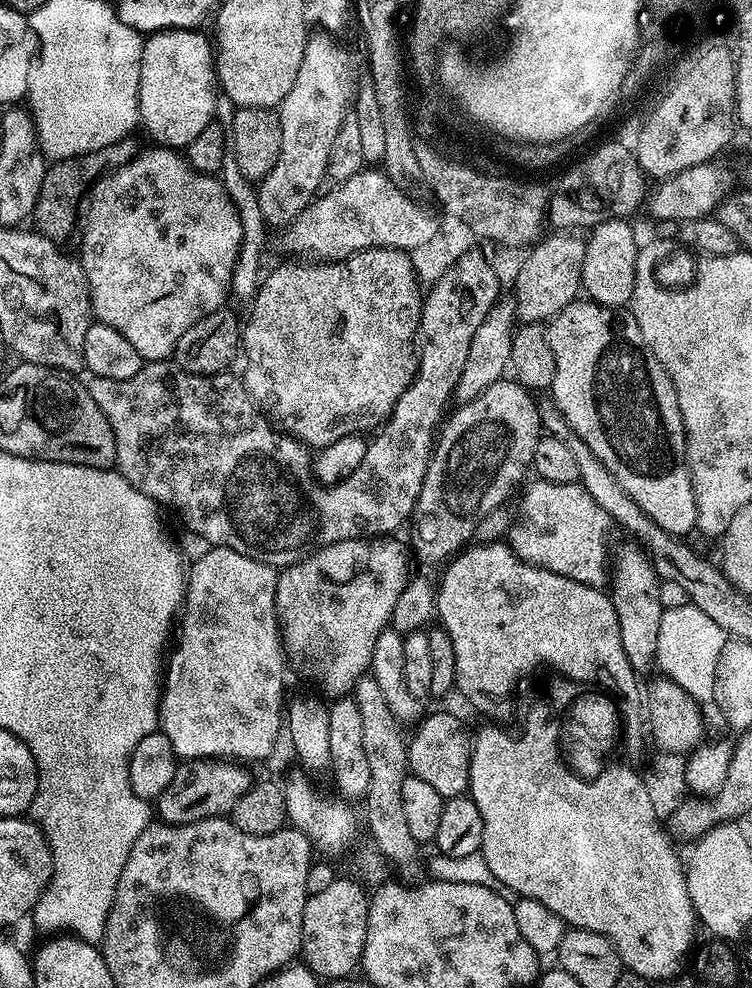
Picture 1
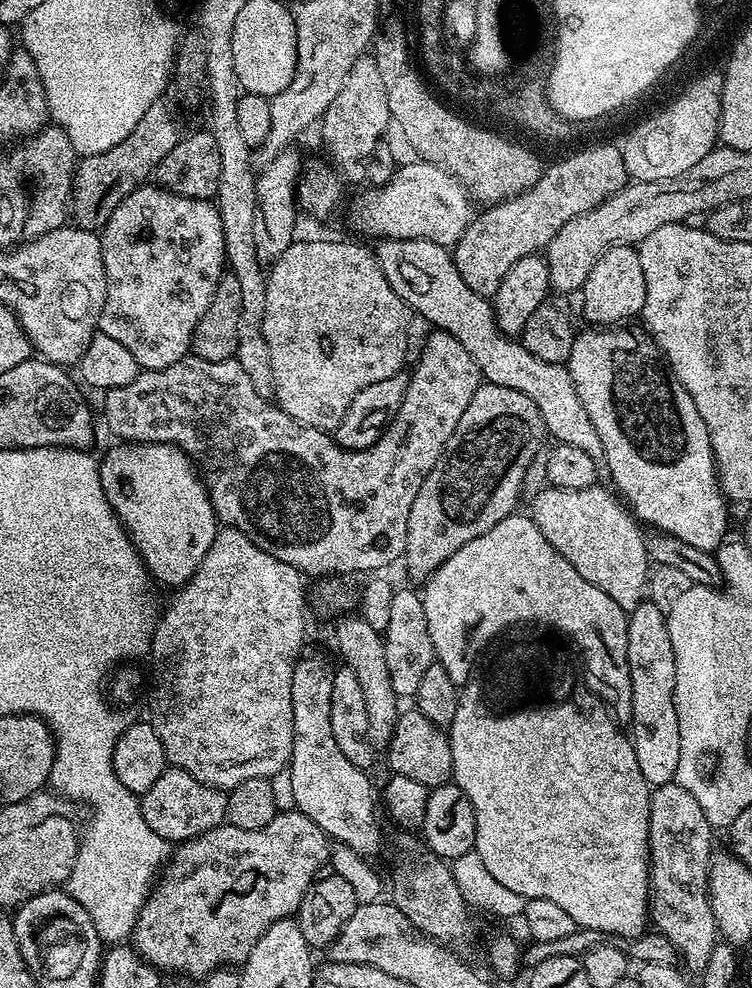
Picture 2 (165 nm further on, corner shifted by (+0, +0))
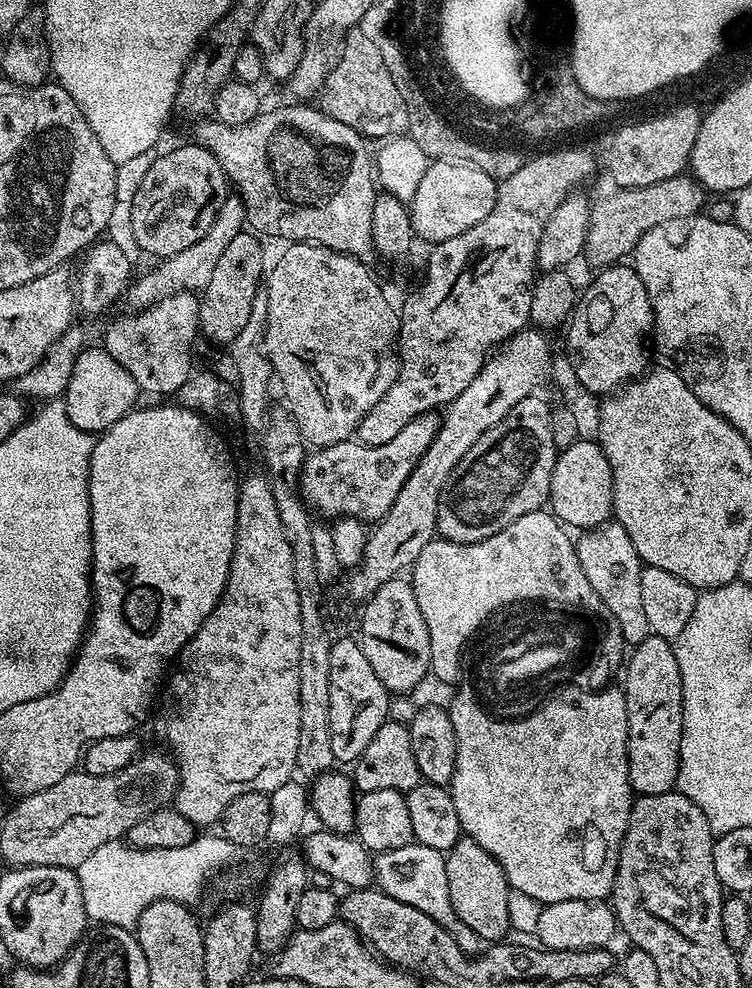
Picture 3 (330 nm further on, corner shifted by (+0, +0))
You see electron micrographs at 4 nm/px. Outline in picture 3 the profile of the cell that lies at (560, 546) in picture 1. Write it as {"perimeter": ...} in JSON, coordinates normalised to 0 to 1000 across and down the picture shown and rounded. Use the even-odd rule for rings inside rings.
{"perimeter":[[[810,528],[799,530],[797,534],[773,537],[770,543],[765,548],[769,573],[774,573],[785,593],[790,593],[790,601],[795,601],[806,617],[816,621],[816,626],[824,632],[831,653],[852,652],[864,642],[864,630],[859,630],[859,616],[854,614],[854,568],[848,557],[843,557],[843,549],[838,549],[838,540],[832,540],[832,536],[824,530]]]}

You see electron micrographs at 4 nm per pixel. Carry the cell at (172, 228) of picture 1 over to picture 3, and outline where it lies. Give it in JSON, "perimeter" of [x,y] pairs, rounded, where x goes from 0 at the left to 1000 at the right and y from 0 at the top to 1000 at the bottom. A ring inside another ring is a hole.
{"perimeter":[[[234,296],[182,315],[176,320],[160,320],[138,336],[140,356],[178,383],[188,398],[203,397],[207,403],[223,403],[257,380],[255,351],[266,335],[266,305],[257,297]]]}

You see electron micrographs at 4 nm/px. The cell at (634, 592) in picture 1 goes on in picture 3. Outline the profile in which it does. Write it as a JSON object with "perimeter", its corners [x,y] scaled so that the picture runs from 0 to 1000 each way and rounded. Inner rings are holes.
{"perimeter":[[[863,644],[839,657],[828,677],[827,699],[832,706],[835,728],[835,782],[842,803],[852,806],[886,804],[899,798],[903,779],[903,755],[907,751],[907,682],[902,678],[899,657],[879,644]]]}

